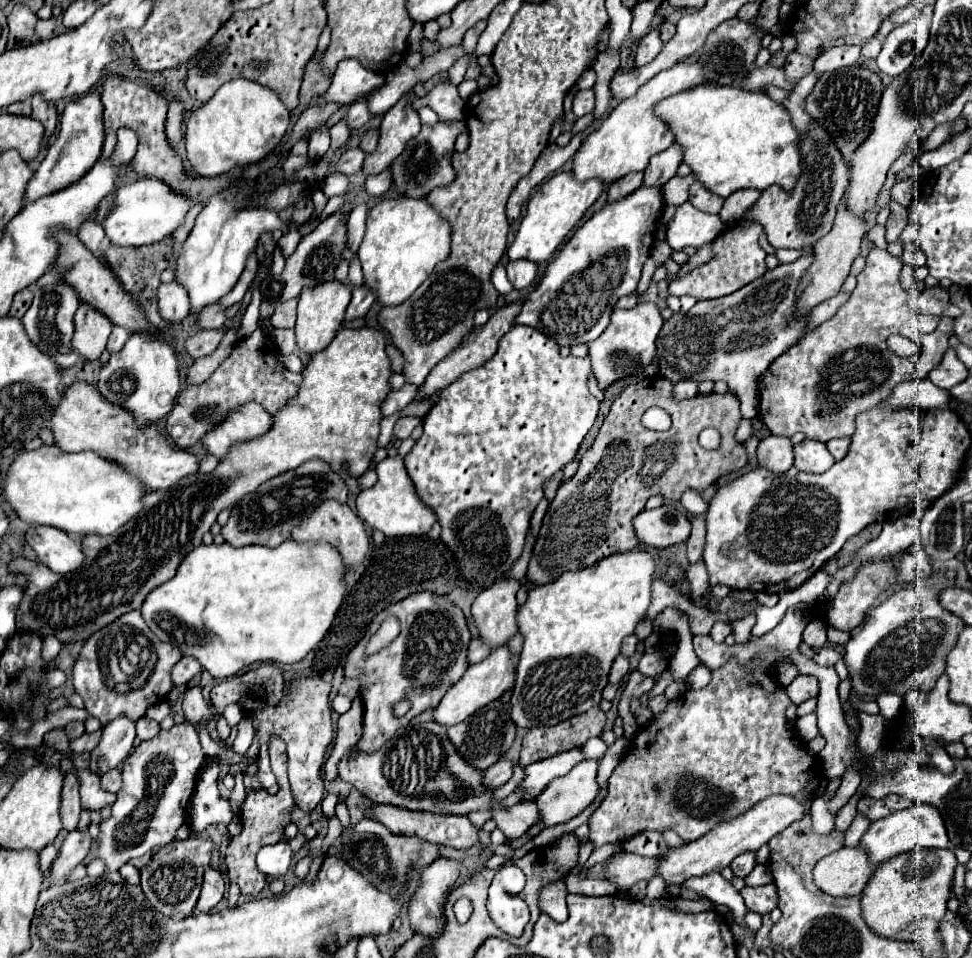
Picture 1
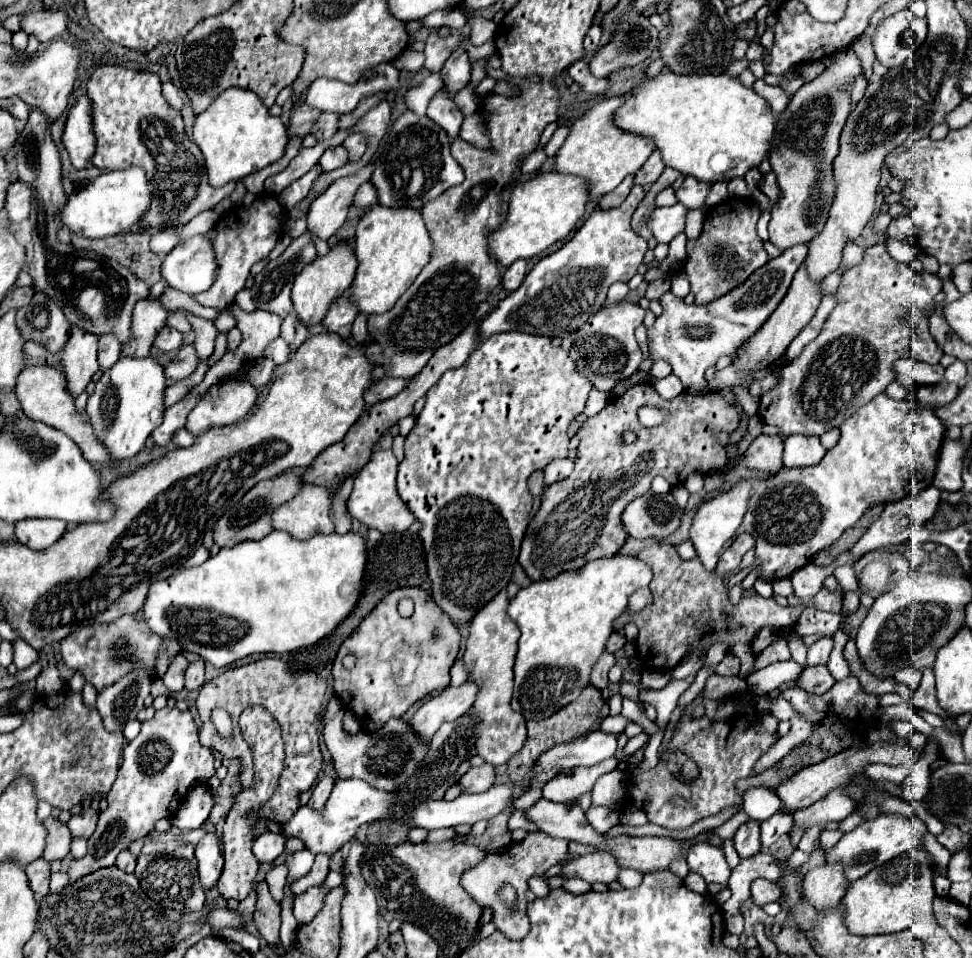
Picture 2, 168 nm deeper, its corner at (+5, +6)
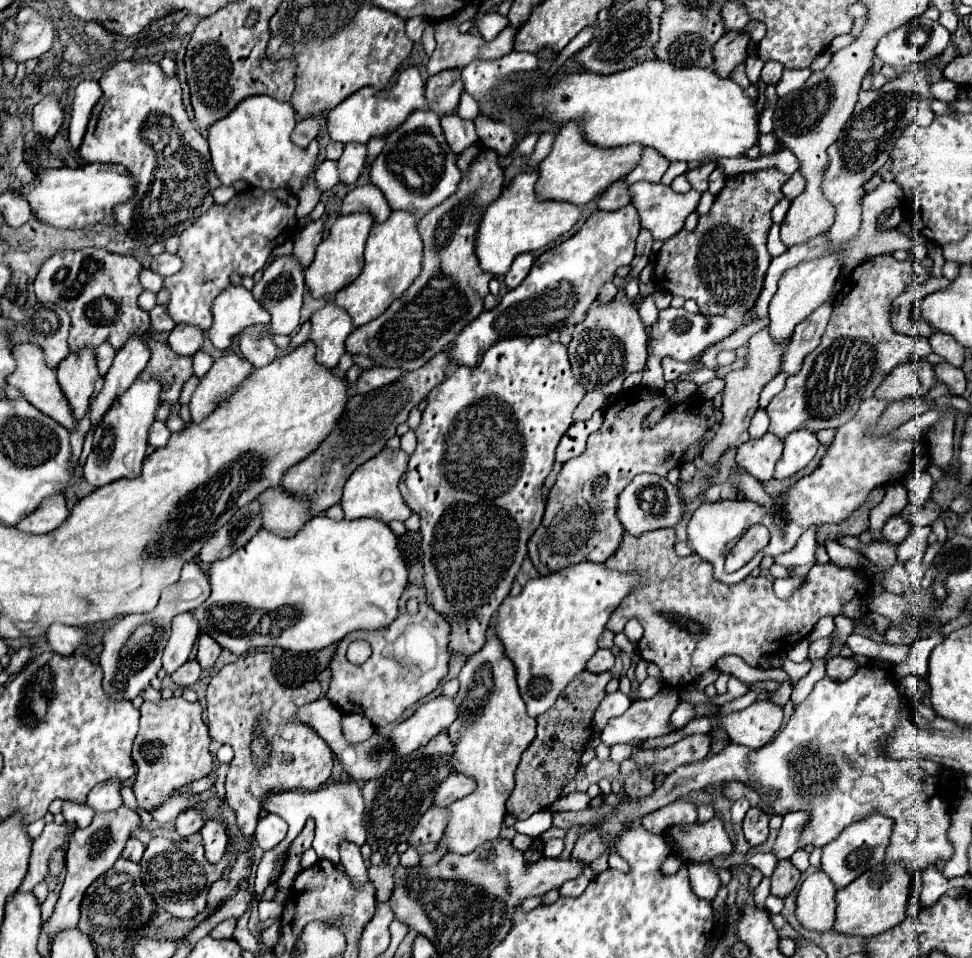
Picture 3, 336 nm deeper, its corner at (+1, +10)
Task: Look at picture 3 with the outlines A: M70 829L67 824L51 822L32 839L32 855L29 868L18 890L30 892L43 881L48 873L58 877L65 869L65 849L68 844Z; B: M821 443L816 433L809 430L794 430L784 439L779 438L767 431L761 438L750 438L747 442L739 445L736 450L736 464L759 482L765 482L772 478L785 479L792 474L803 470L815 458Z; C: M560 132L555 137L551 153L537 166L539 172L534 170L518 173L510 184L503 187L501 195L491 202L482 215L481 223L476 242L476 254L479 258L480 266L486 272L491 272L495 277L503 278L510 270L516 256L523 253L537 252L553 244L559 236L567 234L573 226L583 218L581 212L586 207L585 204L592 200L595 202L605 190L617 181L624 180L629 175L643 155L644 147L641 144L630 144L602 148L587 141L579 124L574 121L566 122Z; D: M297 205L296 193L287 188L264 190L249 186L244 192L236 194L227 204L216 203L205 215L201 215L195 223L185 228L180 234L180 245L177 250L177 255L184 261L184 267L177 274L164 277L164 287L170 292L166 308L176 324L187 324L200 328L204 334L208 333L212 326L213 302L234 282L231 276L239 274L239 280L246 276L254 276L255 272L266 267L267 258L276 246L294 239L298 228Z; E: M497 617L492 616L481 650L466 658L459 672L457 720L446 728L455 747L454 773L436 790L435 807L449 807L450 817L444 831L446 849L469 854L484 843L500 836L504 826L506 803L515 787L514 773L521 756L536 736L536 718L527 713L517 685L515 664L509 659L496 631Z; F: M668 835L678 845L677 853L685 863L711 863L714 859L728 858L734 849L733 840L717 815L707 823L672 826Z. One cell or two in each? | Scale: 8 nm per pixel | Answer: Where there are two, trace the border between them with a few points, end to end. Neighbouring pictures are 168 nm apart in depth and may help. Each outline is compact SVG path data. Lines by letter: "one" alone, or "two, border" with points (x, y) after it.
A: two, border (64, 850), (56, 850), (53, 853), (48, 861), (49, 872)
B: two, border (784, 439), (781, 455), (774, 467), (774, 477)
C: two, border (538, 172), (535, 191), (540, 197), (569, 201), (583, 208)
D: one
E: two, border (454, 773), (470, 776), (476, 787), (469, 795), (447, 806)
F: one

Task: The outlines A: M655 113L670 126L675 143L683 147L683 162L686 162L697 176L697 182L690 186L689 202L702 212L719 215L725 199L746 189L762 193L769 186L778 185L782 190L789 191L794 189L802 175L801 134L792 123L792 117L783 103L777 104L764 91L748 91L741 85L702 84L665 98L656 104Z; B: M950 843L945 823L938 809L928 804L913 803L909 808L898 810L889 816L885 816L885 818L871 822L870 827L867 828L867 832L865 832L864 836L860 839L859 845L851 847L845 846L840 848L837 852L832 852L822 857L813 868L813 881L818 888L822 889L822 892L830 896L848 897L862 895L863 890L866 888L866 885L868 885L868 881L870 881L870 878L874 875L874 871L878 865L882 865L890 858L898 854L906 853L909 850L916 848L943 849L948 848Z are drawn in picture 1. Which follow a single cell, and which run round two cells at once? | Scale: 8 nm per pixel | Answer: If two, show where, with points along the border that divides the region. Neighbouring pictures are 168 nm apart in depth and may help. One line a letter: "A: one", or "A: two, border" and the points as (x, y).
A: two, border (697, 181), (699, 180), (712, 191), (725, 198)
B: two, border (859, 845), (866, 852), (875, 868)

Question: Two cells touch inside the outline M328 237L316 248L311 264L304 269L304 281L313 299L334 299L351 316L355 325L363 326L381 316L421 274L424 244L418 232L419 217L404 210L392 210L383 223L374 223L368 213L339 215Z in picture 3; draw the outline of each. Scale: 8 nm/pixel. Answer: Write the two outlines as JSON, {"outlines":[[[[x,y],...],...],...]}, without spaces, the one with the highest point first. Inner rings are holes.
{"outlines":[[[[392,210],[383,223],[373,223],[365,243],[363,271],[333,297],[334,302],[351,316],[355,328],[385,313],[421,274],[424,244],[418,223],[418,216],[404,210]]],[[[368,213],[339,215],[331,226],[328,237],[316,248],[311,264],[304,269],[304,281],[313,299],[332,299],[356,280],[364,268],[364,249],[373,217]]]]}

